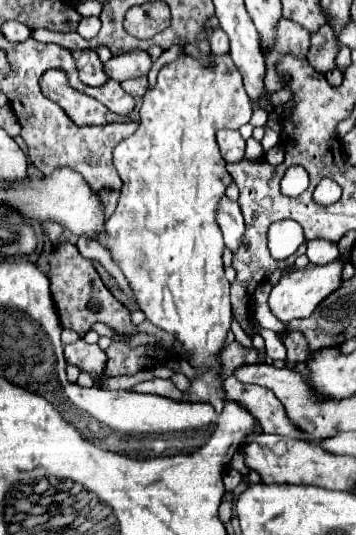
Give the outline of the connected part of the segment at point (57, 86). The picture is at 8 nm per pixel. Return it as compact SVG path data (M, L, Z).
M47 70L41 78L43 78L41 80L41 92L49 100L59 104L73 122L77 120L77 126L99 126L99 124L111 124L111 122L123 122L123 120L137 120L139 118L137 108L131 116L119 116L119 114L109 112L95 98L89 98L87 94L81 94L75 88L71 88L67 78L59 78L59 70Z

